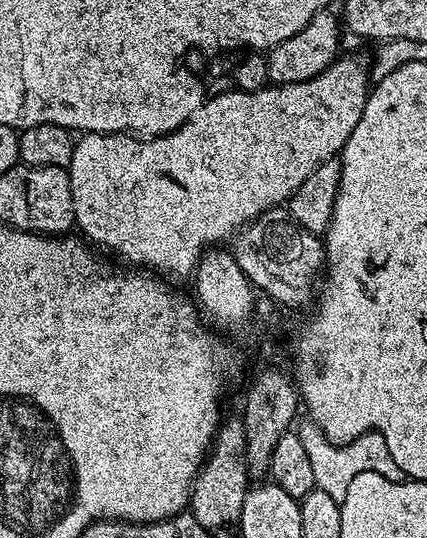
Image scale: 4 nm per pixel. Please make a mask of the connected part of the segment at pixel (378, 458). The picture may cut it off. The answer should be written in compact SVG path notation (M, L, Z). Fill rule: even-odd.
M304 421L304 424L298 427L298 434L302 445L306 445L306 454L314 468L316 490L334 497L334 501L343 501L346 489L350 489L350 481L354 481L358 473L378 473L387 479L401 478L394 456L391 455L390 449L386 449L386 441L377 431L367 431L362 437L349 443L332 443L315 423Z

